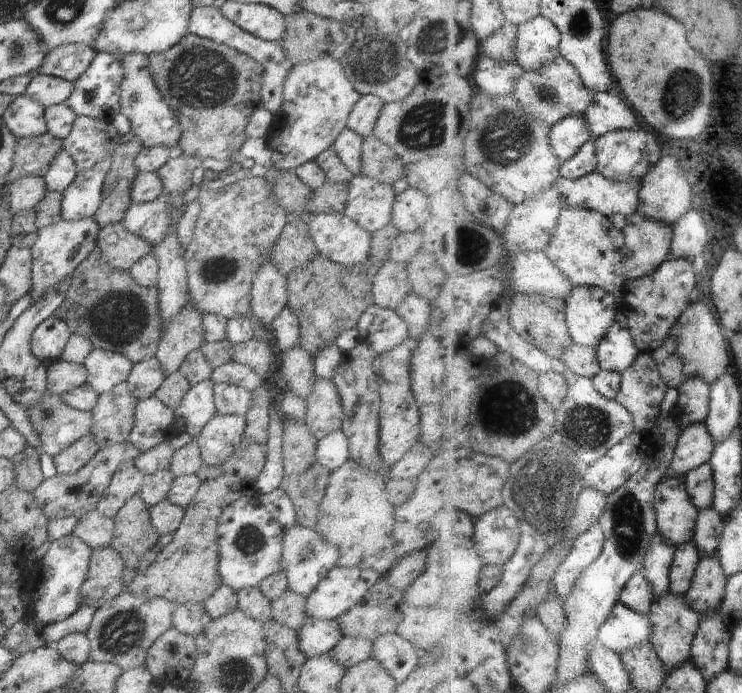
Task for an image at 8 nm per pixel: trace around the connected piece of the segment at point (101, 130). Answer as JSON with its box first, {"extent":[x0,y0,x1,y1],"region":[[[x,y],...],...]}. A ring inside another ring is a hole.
{"extent":[61,115,118,221],"region":[[[76,115],[72,131],[62,141],[63,150],[75,162],[77,176],[71,186],[62,193],[61,218],[64,221],[80,221],[93,218],[103,202],[102,190],[108,171],[112,165],[112,155],[116,148],[118,132],[111,122]]]}

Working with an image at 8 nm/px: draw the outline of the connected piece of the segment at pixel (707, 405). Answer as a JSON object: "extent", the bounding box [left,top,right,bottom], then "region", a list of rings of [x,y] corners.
{"extent":[679,375,711,430],"region":[[[693,375],[679,389],[681,398],[679,406],[684,411],[680,426],[686,430],[691,425],[707,421],[711,414],[711,386],[706,378]]]}

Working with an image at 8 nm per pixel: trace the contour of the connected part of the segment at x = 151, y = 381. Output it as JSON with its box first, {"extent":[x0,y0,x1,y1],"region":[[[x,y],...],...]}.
{"extent":[126,357,166,401],"region":[[[153,357],[134,364],[126,382],[132,396],[140,401],[152,397],[160,389],[166,378],[160,362]]]}

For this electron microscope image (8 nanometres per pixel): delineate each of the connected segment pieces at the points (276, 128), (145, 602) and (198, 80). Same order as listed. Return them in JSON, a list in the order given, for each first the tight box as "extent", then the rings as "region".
[{"extent":[265,56,361,171],"region":[[[330,56],[294,65],[288,72],[282,89],[280,111],[274,114],[265,139],[273,165],[280,171],[294,171],[301,165],[314,161],[318,155],[332,147],[347,128],[350,112],[361,95],[347,80],[342,64]]]},{"extent":[85,590,178,671],"region":[[[124,590],[95,610],[85,636],[91,641],[89,661],[111,663],[128,671],[145,666],[147,651],[173,628],[173,613],[178,605],[161,597],[140,597]]]},{"extent":[147,33,262,159],"region":[[[189,33],[164,53],[147,56],[152,79],[181,124],[179,153],[186,157],[216,159],[238,156],[248,139],[246,126],[261,106],[262,66],[246,54]]]}]

